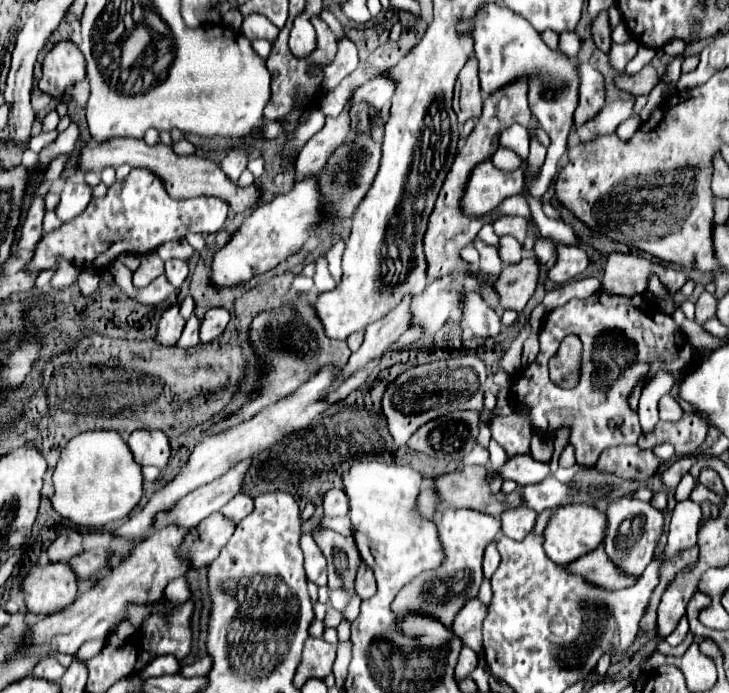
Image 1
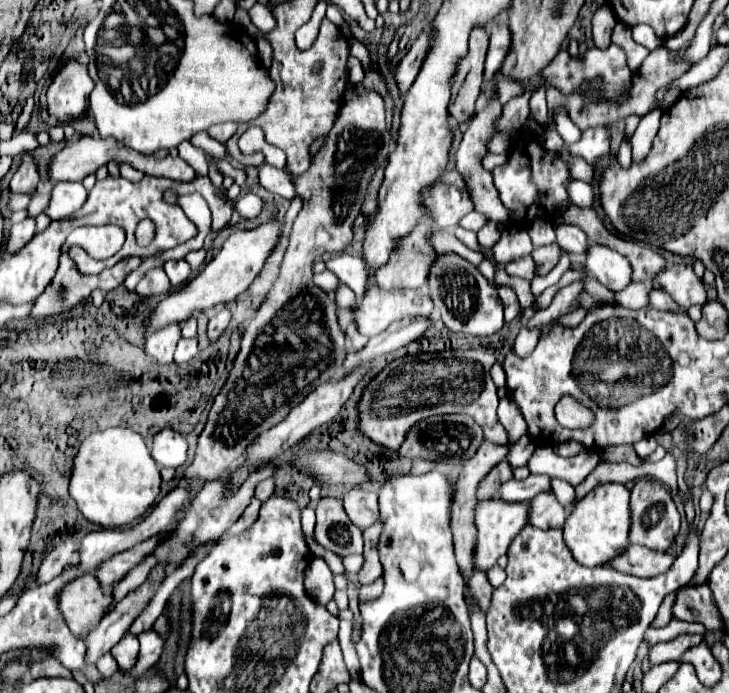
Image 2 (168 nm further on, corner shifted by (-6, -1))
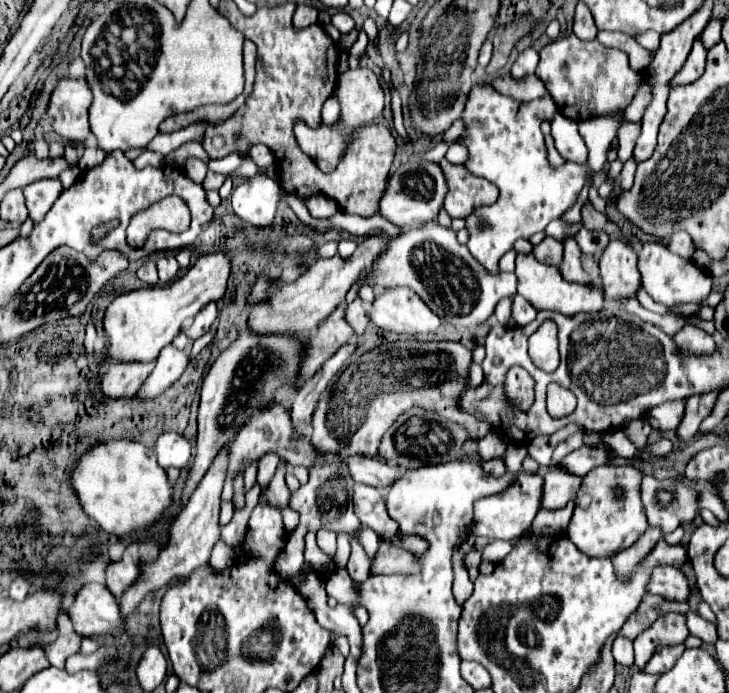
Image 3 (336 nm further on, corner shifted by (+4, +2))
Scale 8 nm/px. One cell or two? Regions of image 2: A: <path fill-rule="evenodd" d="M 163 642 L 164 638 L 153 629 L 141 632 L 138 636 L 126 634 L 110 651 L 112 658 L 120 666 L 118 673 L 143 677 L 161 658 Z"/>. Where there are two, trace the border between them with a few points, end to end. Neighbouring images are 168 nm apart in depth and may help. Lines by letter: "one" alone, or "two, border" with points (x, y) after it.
A: two, border (136, 636), (139, 643), (136, 662), (129, 670), (120, 669)

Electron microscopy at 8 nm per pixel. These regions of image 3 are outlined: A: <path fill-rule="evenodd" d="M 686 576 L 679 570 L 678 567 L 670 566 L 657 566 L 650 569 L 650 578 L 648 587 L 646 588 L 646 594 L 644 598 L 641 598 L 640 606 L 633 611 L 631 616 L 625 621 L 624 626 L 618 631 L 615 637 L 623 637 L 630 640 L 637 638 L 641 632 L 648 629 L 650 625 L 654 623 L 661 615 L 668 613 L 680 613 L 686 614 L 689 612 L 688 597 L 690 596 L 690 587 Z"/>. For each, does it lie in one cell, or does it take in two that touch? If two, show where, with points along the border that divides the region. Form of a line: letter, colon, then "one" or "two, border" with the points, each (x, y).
A: two, border (646, 594), (660, 594), (671, 601), (685, 602)

